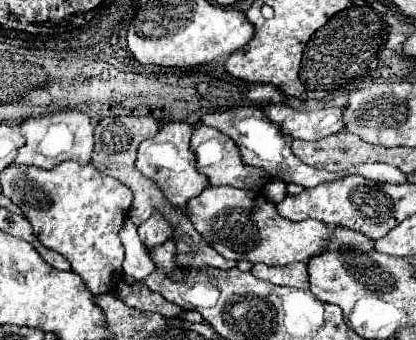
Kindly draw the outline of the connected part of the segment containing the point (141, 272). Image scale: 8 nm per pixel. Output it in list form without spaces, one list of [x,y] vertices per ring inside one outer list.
[[[129,218],[121,230],[121,244],[125,248],[125,260],[123,260],[123,274],[125,276],[143,280],[151,272],[155,272],[155,264],[149,258],[149,254],[145,252],[145,246],[139,240],[137,228],[133,226],[133,222]]]

